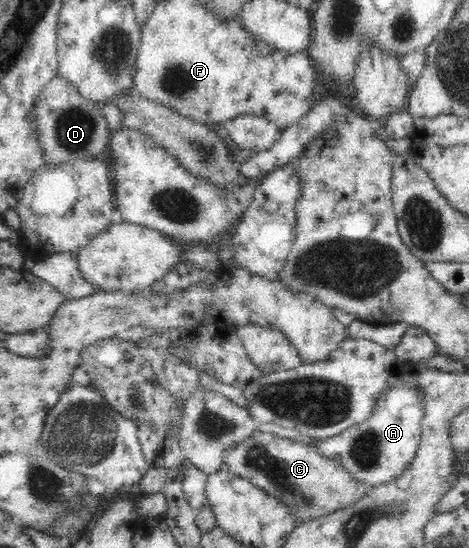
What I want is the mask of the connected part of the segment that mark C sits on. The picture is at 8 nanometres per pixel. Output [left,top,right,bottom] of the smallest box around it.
[224,430,367,525]

